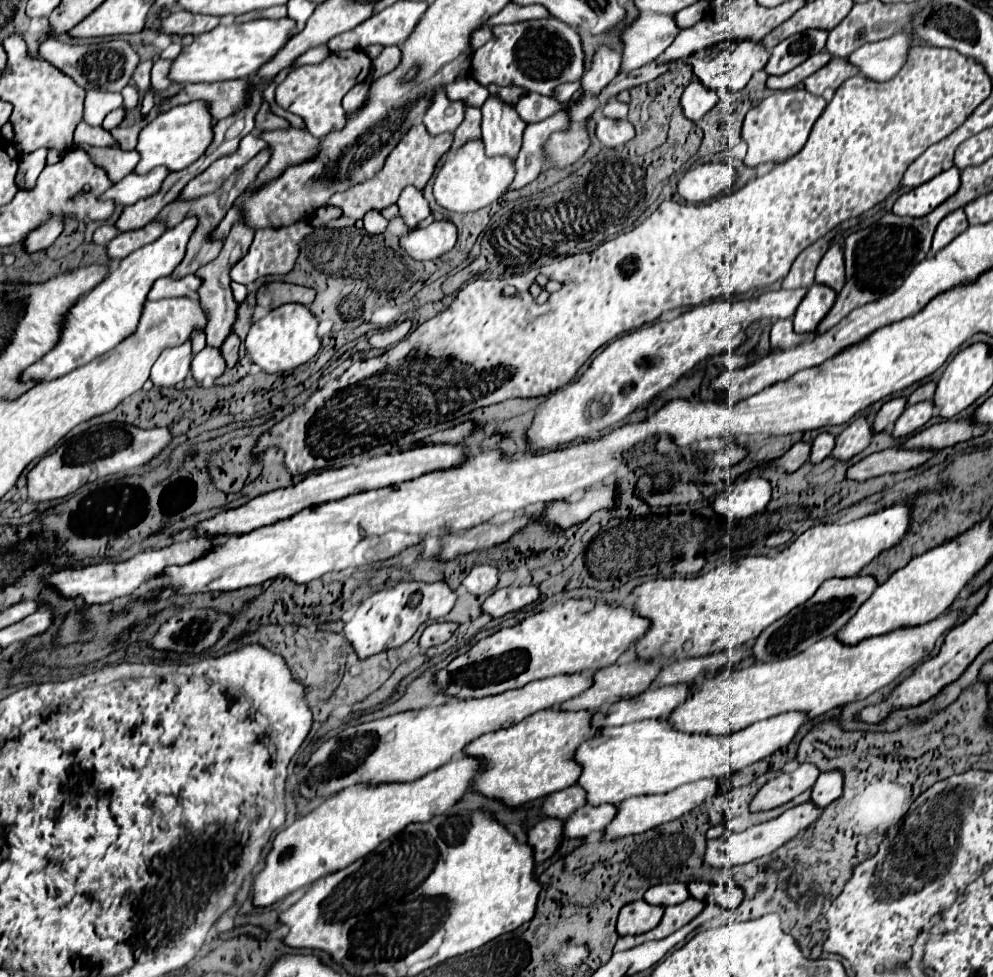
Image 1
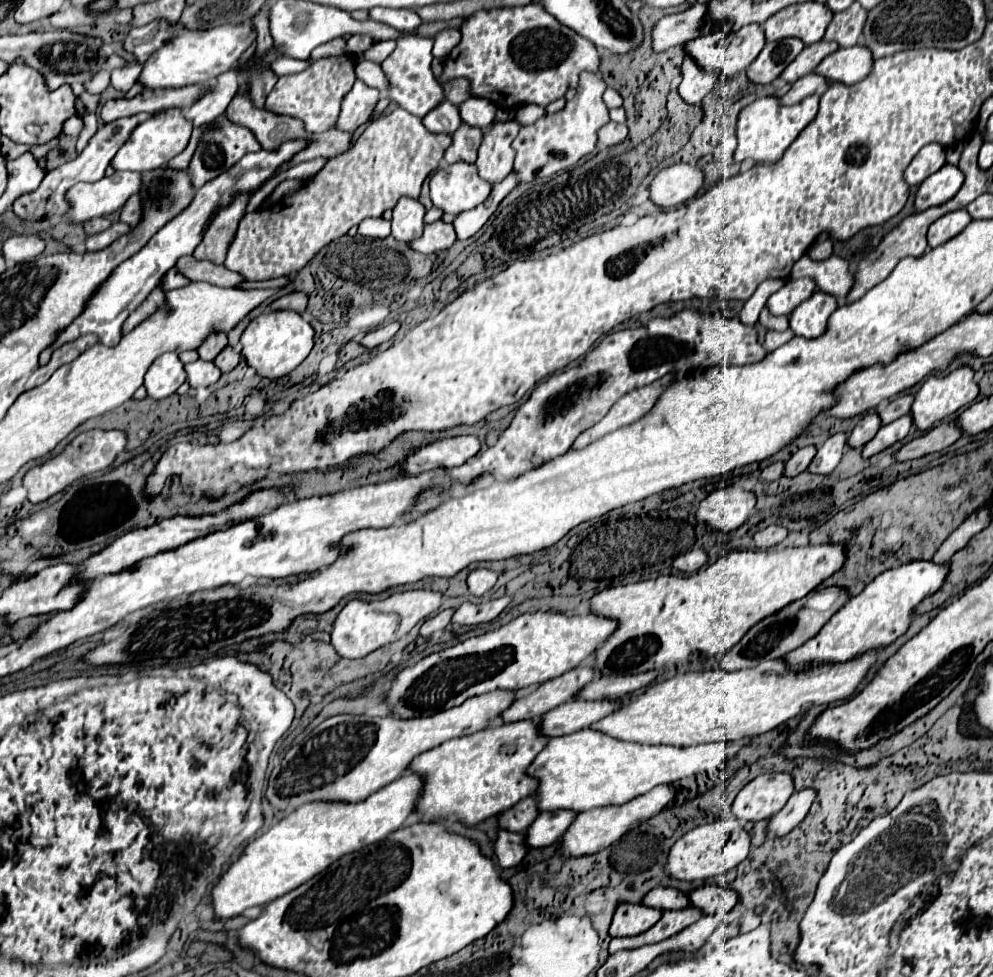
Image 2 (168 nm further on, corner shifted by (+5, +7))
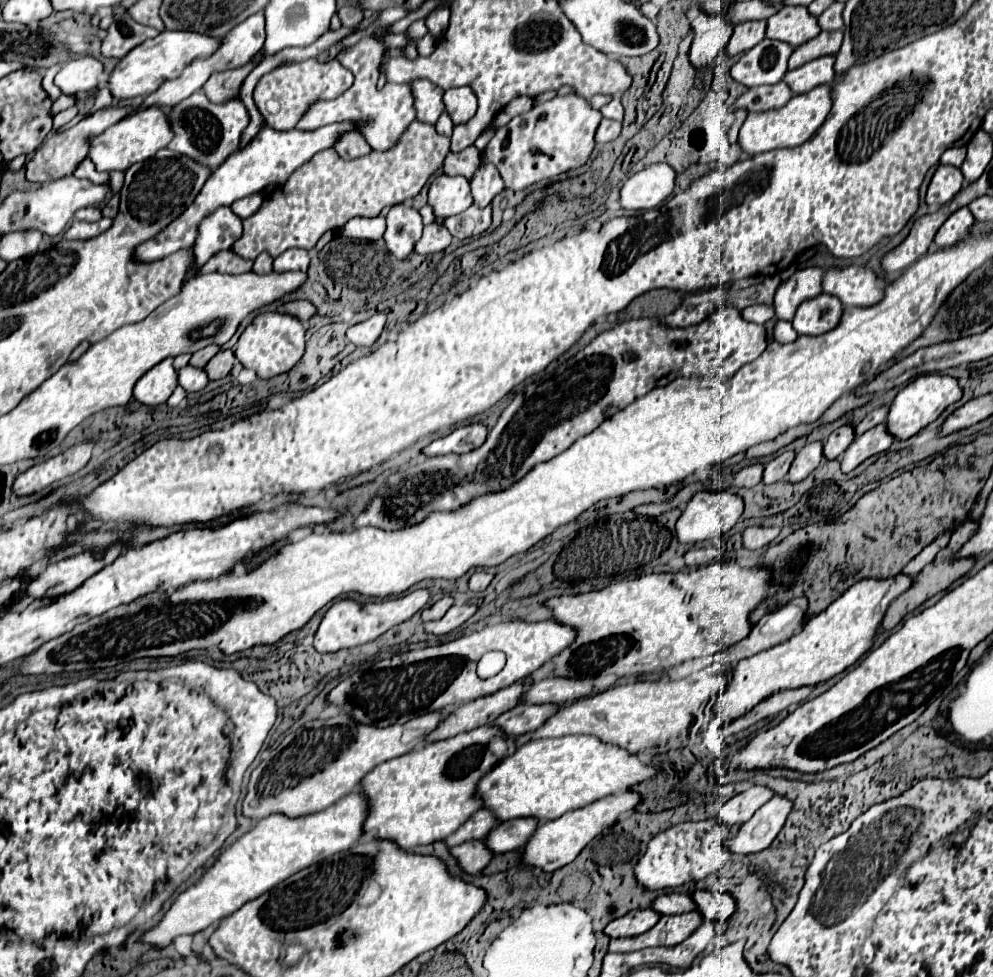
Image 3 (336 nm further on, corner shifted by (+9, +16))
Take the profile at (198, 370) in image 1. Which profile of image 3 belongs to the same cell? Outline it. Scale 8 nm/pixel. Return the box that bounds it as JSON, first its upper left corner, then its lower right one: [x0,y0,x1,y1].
[178,366,208,392]

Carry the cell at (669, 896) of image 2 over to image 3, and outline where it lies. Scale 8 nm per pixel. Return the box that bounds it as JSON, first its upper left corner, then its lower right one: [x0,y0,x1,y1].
[652,894,696,916]

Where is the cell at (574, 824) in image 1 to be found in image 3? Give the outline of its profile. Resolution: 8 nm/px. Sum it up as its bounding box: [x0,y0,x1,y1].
[484,820,538,854]

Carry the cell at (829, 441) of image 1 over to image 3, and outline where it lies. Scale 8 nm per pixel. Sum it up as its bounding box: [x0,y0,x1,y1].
[762,450,794,484]

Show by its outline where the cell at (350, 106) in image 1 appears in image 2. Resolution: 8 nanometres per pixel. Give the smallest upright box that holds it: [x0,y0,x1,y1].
[338,81,378,131]

